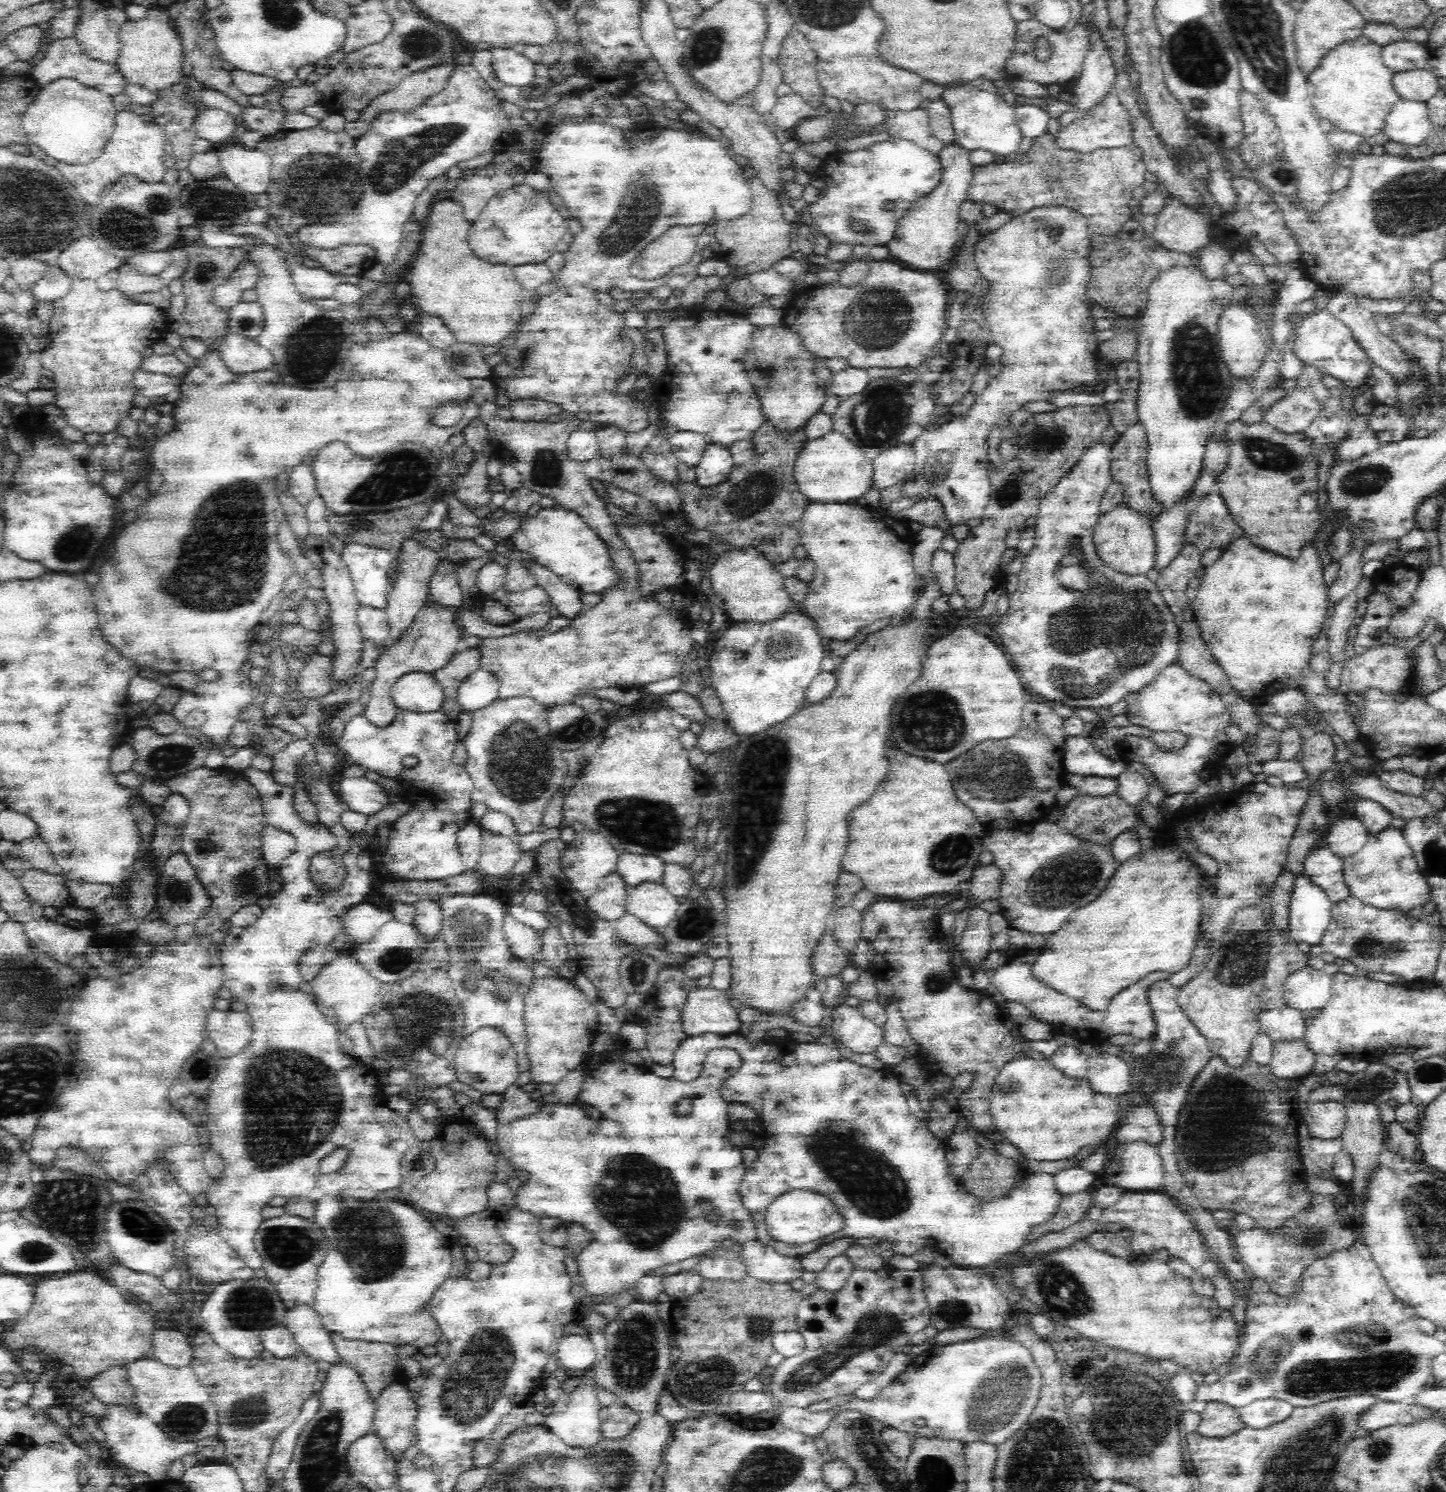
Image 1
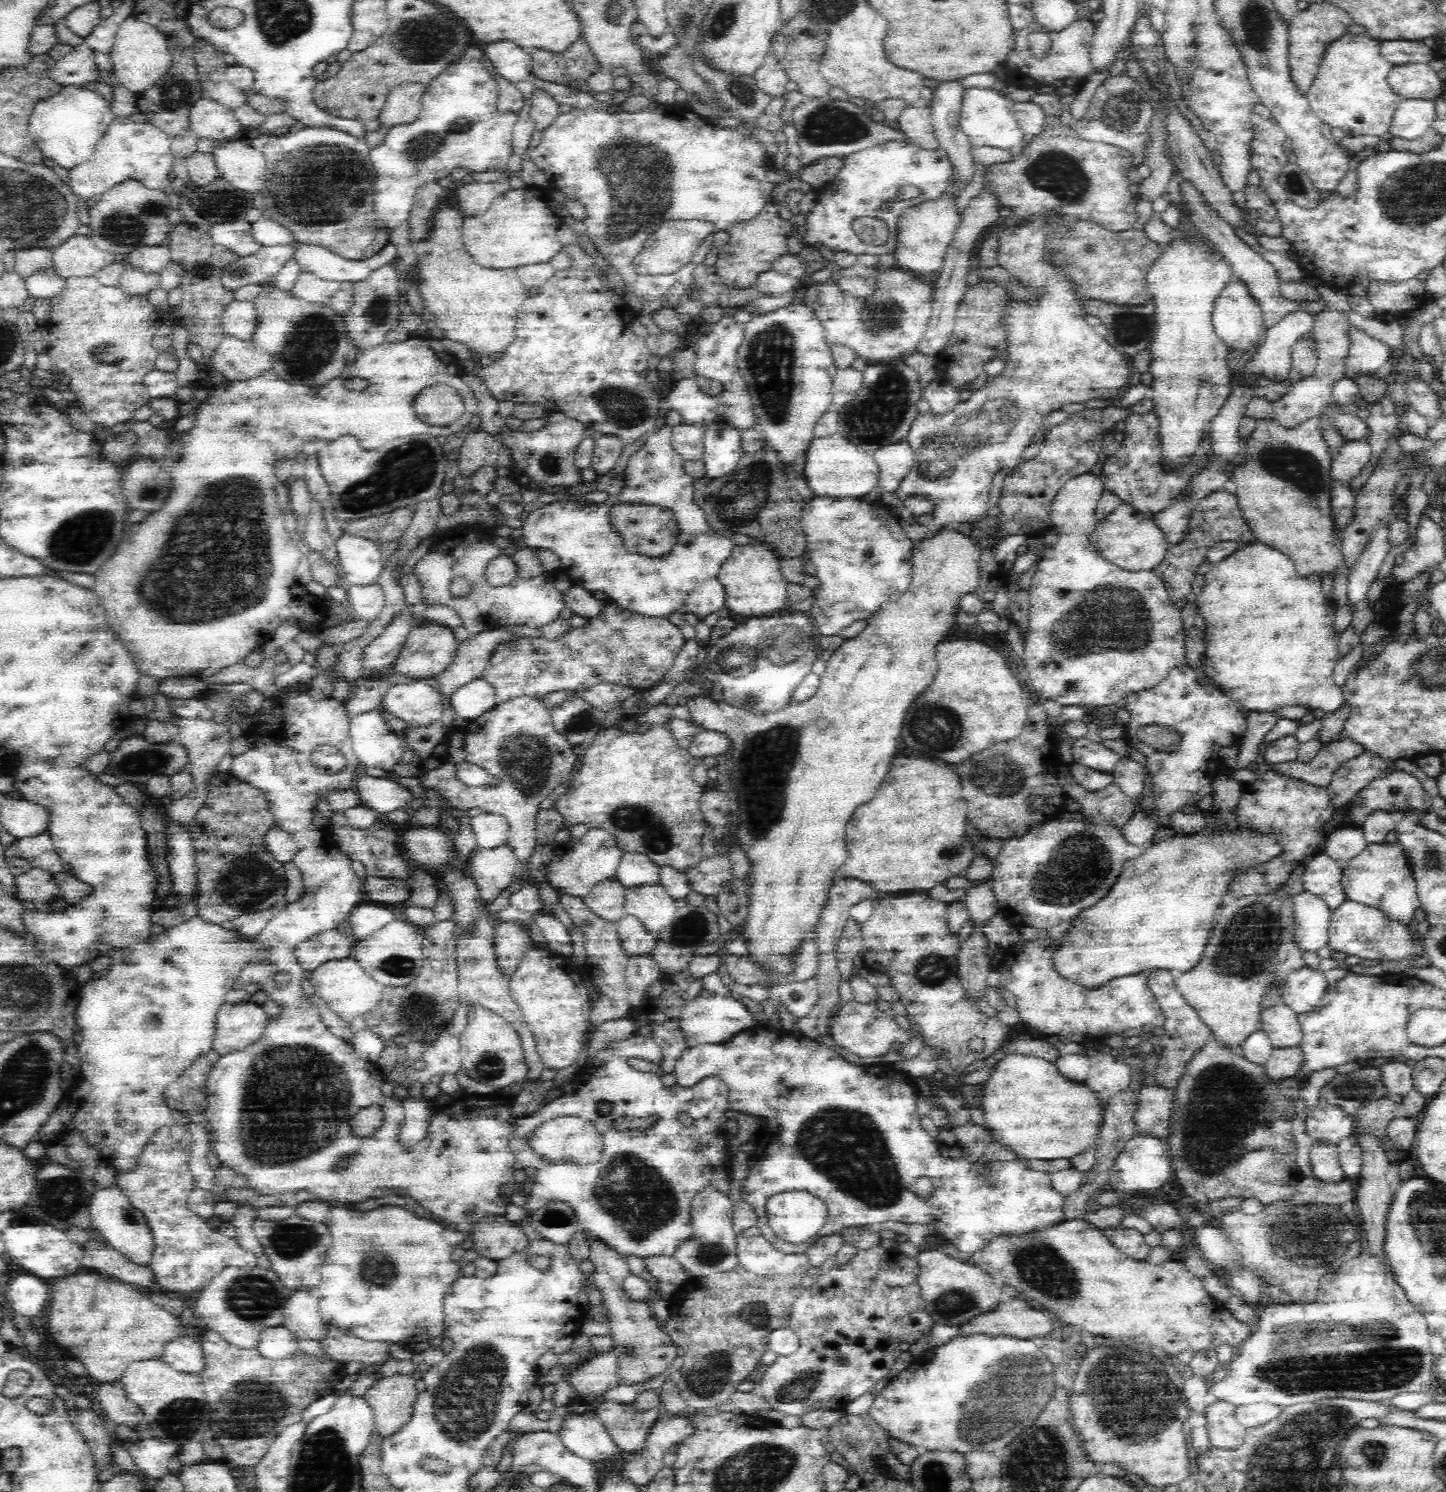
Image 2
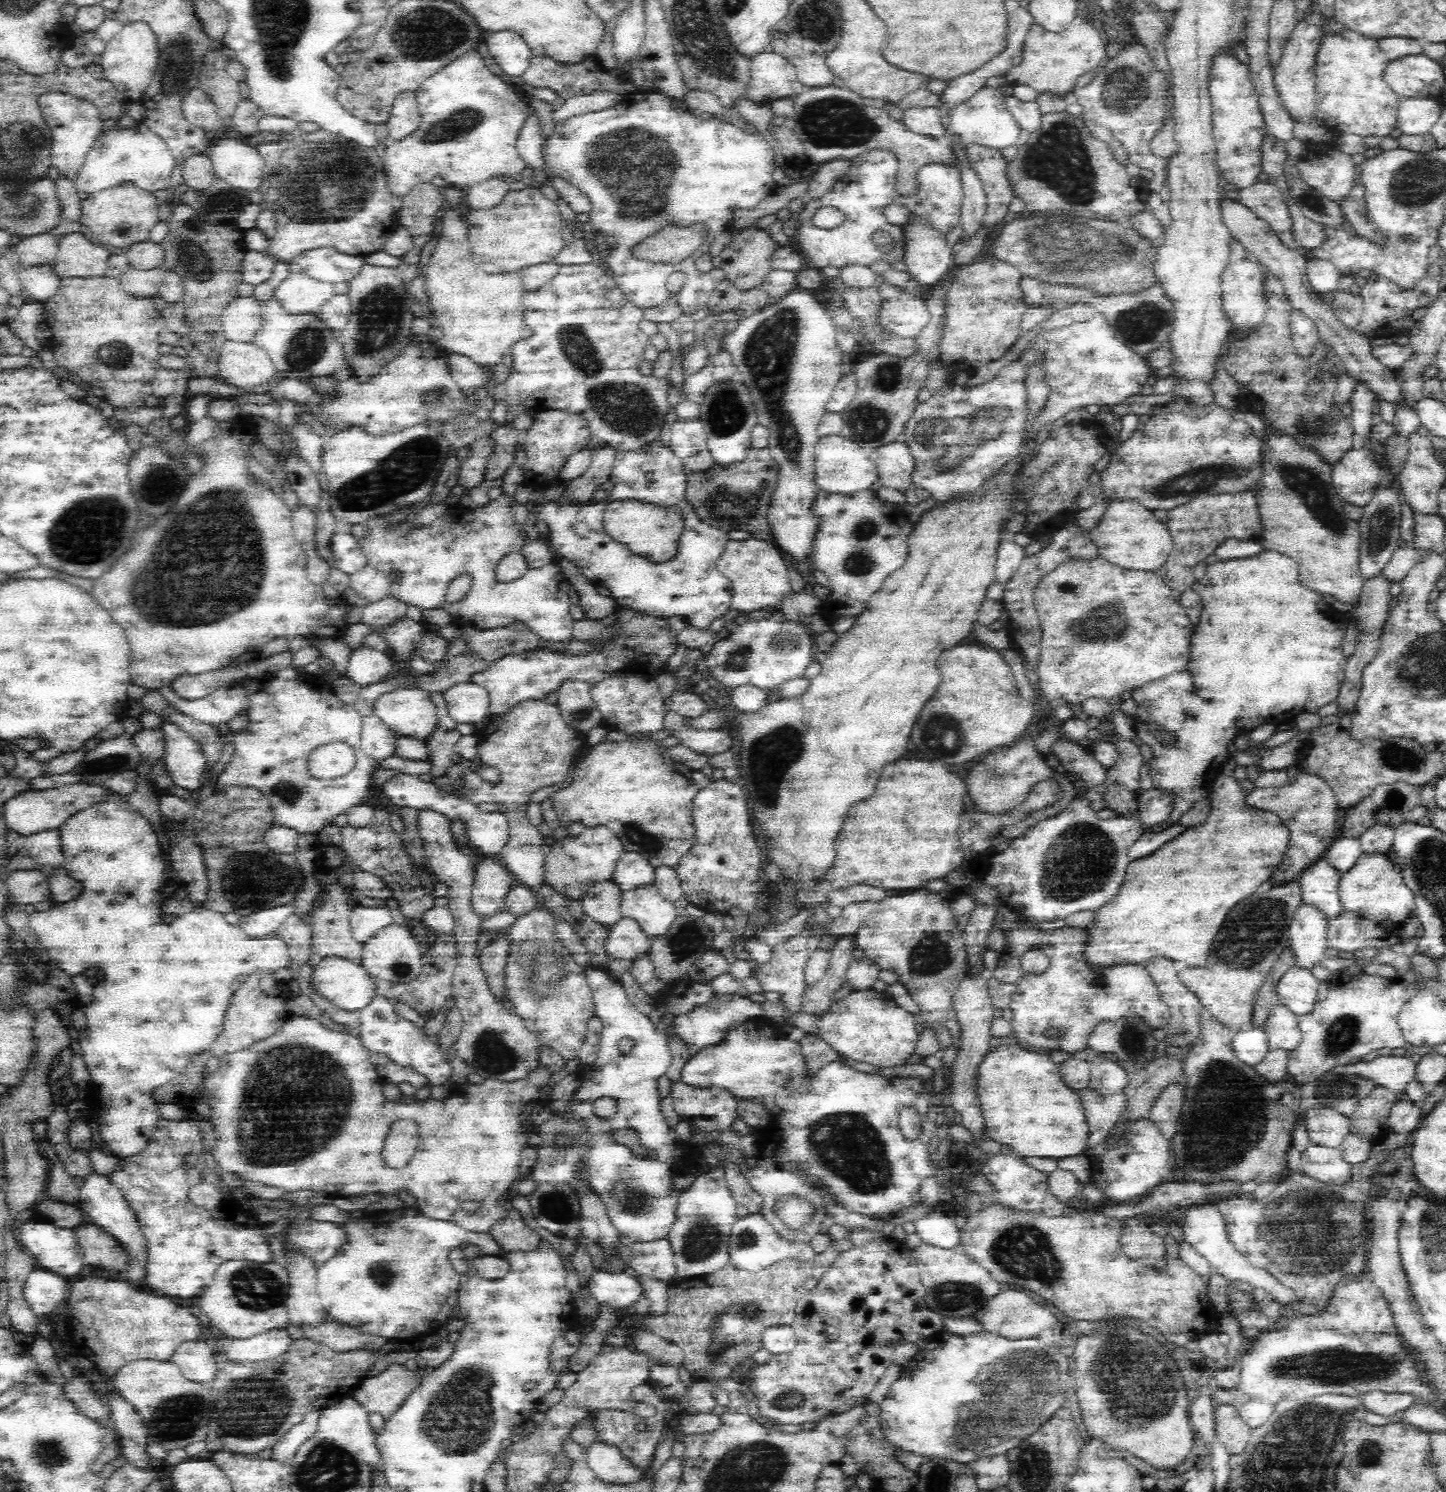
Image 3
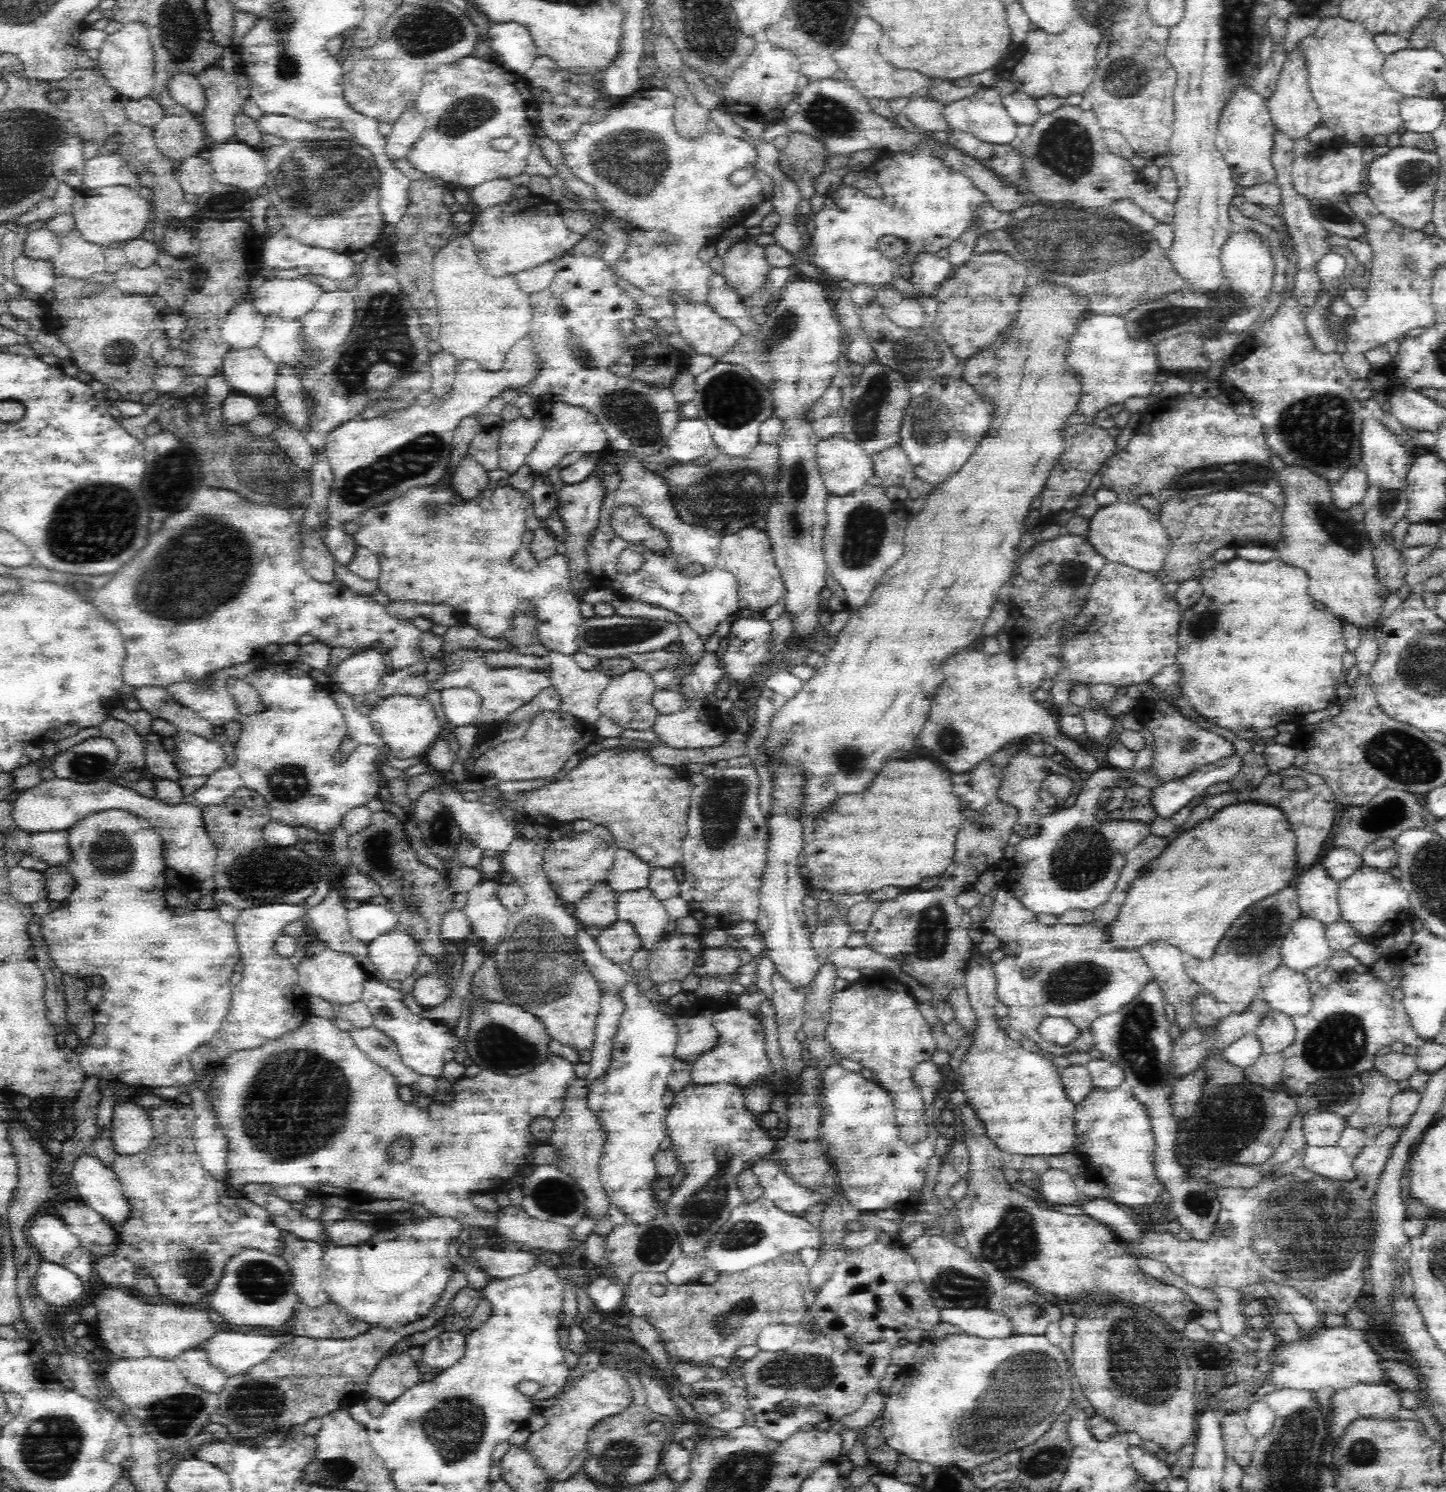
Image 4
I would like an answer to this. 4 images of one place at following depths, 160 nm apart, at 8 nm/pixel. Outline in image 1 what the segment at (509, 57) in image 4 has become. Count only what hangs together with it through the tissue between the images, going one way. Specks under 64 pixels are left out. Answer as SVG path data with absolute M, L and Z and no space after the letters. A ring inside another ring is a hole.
M494 48L491 53L492 70L508 86L533 85L534 62L512 48Z

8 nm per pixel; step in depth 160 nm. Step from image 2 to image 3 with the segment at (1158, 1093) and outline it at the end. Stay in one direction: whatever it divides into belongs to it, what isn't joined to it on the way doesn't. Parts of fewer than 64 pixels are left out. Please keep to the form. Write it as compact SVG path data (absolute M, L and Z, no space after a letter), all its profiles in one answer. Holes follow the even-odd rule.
M1183 1080L1164 1088L1152 1105L1148 1119L1156 1123L1166 1138L1172 1138L1176 1134L1176 1126L1178 1118L1182 1114L1184 1098L1186 1098L1186 1087L1184 1087Z

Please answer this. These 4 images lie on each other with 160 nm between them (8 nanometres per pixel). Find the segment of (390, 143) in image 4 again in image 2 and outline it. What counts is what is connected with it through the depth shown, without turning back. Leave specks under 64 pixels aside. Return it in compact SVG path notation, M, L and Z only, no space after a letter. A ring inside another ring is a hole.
M402 84L388 94L386 105L377 119L380 127L374 131L368 131L368 134L364 136L370 148L384 144L386 134L394 126L412 124L418 120L421 112L421 96L425 86L426 84Z

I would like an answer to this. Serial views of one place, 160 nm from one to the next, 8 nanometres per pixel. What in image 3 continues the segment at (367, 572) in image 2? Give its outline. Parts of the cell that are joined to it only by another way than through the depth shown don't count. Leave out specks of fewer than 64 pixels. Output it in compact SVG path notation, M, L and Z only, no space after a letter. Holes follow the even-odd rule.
M338 532L330 539L333 566L346 574L358 572L367 562L359 539Z

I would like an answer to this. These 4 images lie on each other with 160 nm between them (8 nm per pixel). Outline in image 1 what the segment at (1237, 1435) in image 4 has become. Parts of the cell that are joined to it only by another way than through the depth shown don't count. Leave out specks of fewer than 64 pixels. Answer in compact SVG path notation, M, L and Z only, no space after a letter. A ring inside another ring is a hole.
M1207 1402L1201 1413L1197 1434L1205 1438L1222 1439L1232 1437L1242 1428L1245 1425L1234 1407L1221 1402Z

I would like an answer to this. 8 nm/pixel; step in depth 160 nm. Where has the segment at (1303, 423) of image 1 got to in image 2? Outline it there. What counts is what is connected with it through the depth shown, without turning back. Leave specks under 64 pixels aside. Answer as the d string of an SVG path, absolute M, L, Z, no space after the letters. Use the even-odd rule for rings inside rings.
M1324 306L1324 310L1316 313L1313 317L1312 336L1315 340L1317 352L1317 363L1314 372L1307 377L1300 379L1292 384L1286 396L1282 396L1278 402L1268 402L1260 397L1250 397L1245 406L1245 416L1256 420L1268 418L1272 419L1285 427L1295 427L1306 422L1310 418L1320 416L1326 406L1333 402L1332 388L1346 374L1346 356L1350 344L1350 318L1342 310L1334 310L1330 306Z

